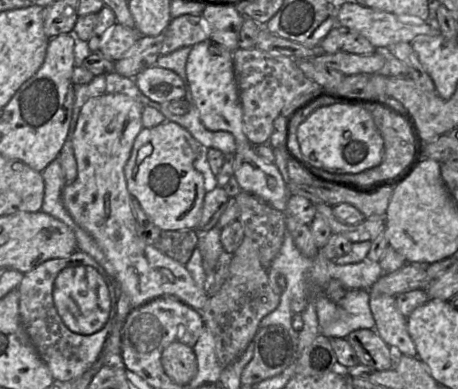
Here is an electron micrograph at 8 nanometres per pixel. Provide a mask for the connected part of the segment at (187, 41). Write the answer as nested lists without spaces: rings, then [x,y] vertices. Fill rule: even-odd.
[[[184,14],[172,18],[163,34],[161,55],[210,40],[209,26],[201,15]]]

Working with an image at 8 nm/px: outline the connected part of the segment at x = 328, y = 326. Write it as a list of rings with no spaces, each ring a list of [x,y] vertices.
[[[348,289],[339,303],[322,296],[315,306],[320,332],[328,338],[346,338],[358,329],[375,329],[368,289]]]

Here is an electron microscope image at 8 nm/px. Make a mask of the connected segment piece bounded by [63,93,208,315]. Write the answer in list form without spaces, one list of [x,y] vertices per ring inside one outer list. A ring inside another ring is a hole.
[[[105,93],[103,95],[91,97],[84,103],[84,105],[81,107],[79,111],[78,118],[73,131],[73,136],[72,136],[72,148],[77,164],[77,177],[72,183],[68,183],[68,184],[66,183],[63,189],[63,204],[67,209],[67,211],[69,212],[69,214],[72,216],[72,218],[77,222],[77,224],[81,226],[87,233],[89,233],[91,237],[100,246],[100,248],[103,250],[106,258],[113,266],[117,285],[121,289],[121,291],[128,296],[130,303],[132,305],[132,309],[140,307],[145,303],[154,300],[156,298],[172,297],[178,299],[179,301],[183,302],[184,304],[188,305],[189,307],[193,308],[198,313],[203,315],[204,309],[208,301],[208,293],[205,290],[203,290],[199,285],[196,284],[193,277],[186,269],[185,265],[181,264],[177,260],[169,257],[168,255],[148,245],[142,240],[142,233],[141,232],[139,232],[139,234],[137,233],[136,222],[135,222],[134,215],[132,213],[132,198],[127,189],[127,183],[124,175],[124,167],[130,157],[134,141],[137,135],[143,129],[143,125],[142,125],[143,107],[144,106],[142,106],[141,103],[123,94]]]

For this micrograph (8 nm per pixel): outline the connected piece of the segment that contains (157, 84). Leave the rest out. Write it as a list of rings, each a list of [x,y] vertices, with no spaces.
[[[158,66],[145,69],[134,77],[139,90],[151,101],[167,105],[185,96],[184,84],[175,72]]]

